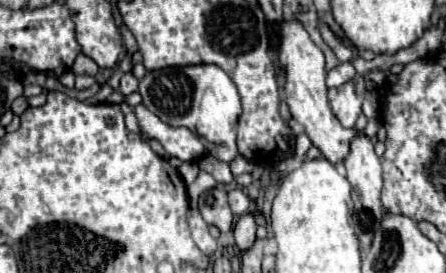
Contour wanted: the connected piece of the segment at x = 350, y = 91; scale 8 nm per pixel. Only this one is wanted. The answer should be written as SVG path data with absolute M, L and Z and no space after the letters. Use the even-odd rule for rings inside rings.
M351 79L351 81L347 81L341 87L329 89L331 109L333 109L335 117L341 121L343 127L353 127L357 117L361 115L361 99L357 95L355 85L357 83Z

